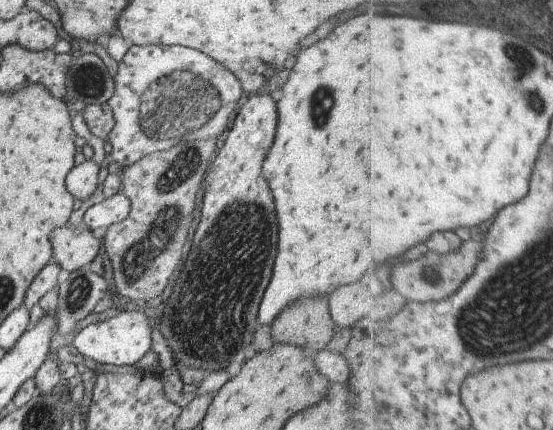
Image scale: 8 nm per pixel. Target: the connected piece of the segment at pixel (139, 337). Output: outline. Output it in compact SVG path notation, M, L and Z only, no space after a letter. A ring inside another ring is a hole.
M143 310L118 312L116 316L98 321L81 328L72 335L71 344L79 352L94 362L112 366L132 366L150 348L150 331L154 321Z

